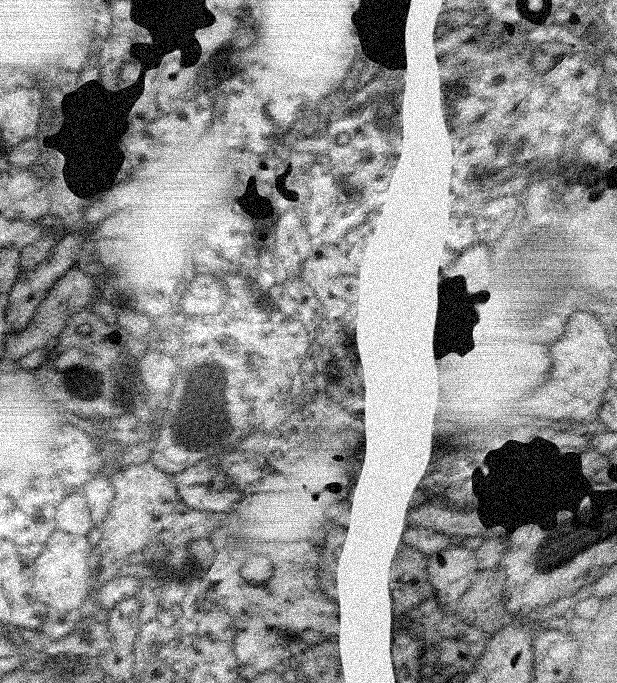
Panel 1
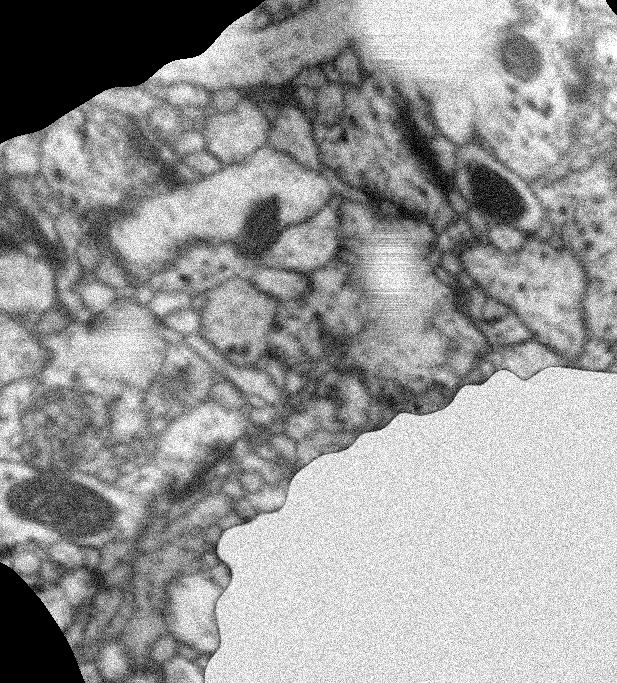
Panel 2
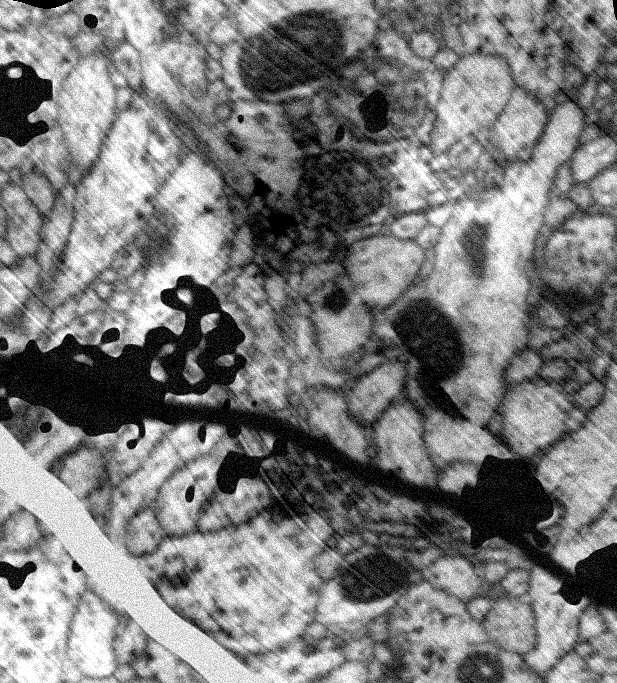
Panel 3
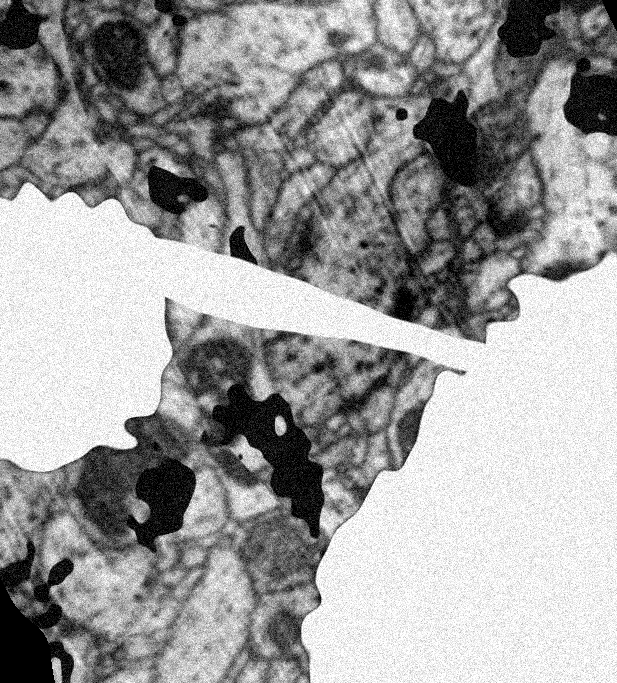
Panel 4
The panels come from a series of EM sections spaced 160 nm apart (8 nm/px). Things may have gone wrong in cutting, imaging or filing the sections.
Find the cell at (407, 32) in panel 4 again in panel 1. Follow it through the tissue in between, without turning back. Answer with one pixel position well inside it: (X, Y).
(62, 578)

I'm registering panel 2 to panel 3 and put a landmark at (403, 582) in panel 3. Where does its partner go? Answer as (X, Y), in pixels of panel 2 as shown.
(487, 168)

